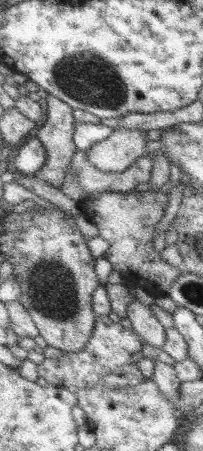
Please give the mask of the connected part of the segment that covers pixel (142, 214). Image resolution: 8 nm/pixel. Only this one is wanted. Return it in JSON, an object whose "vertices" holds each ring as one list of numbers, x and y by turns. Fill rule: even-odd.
{"vertices":[[159,191,100,192,86,194,79,203,82,214,98,228,98,236,110,244,103,257,112,263,113,269,120,273,124,281,155,297,166,295,174,280,183,273,181,269,168,264,153,245,156,224,165,214,168,199,167,194]]}

